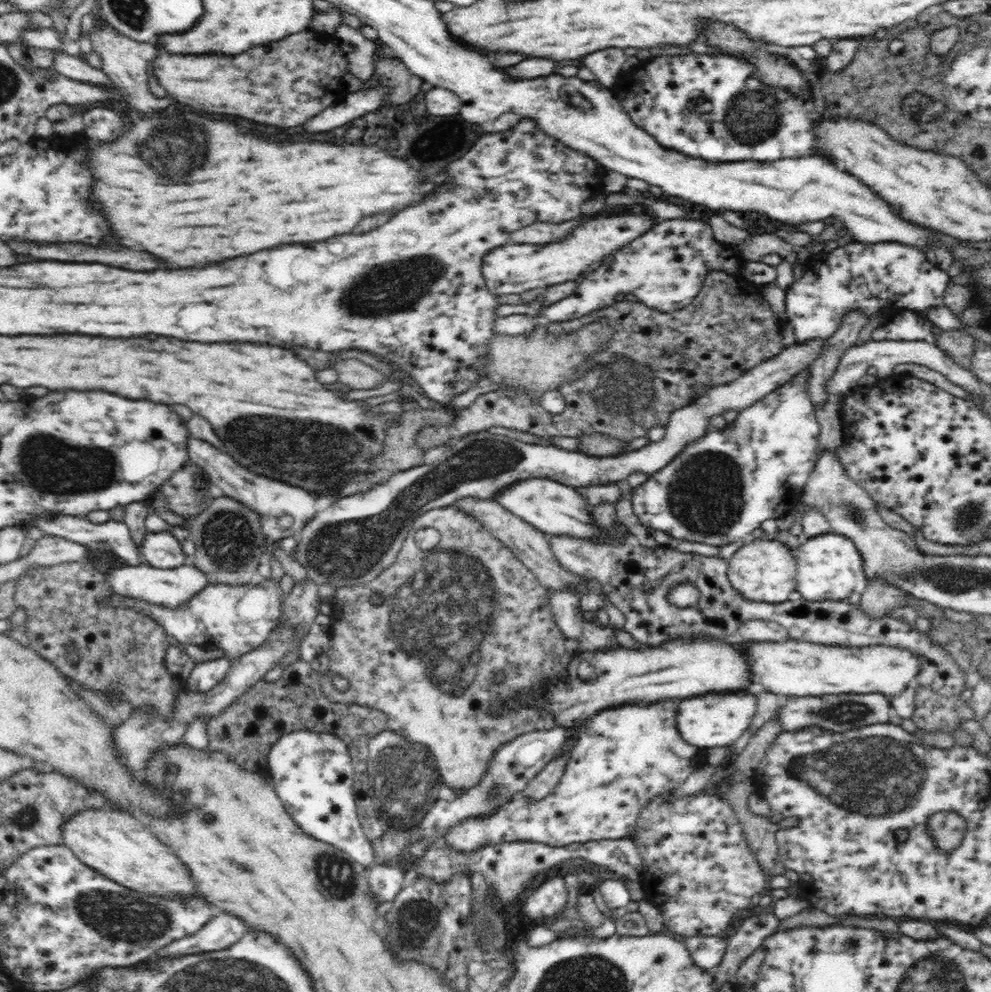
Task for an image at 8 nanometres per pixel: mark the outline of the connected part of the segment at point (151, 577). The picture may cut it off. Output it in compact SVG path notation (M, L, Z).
M191 563L172 569L155 568L150 564L148 566L145 566L145 564L139 564L139 566L126 564L124 567L113 569L105 574L105 580L116 595L136 598L143 600L144 603L166 607L166 609L182 607L189 602L188 600L192 596L196 596L198 592L204 591L209 586L206 576L193 567Z

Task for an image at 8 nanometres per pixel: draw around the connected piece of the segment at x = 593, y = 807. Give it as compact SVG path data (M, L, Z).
M674 700L654 702L654 704L626 704L620 708L602 710L585 724L588 732L580 732L576 740L569 744L569 759L564 774L556 788L542 800L532 802L529 798L516 799L503 804L496 812L483 817L468 817L462 824L452 828L444 837L445 843L460 852L472 852L480 846L527 840L548 844L556 848L567 847L574 842L597 840L618 840L627 838L637 829L640 809L656 795L668 793L677 788L694 771L704 767L707 749L688 744L676 728L676 708Z

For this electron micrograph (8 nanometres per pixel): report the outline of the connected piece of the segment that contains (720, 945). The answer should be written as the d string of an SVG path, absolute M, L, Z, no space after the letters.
M722 935L680 938L688 951L696 966L712 972L726 954L726 939Z

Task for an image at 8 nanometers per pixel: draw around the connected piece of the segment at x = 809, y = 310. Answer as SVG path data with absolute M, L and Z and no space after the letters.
M894 242L848 244L848 246L833 249L829 253L813 255L810 264L804 268L803 276L785 291L784 309L786 309L788 321L794 328L795 342L806 342L812 338L827 339L836 332L842 316L850 310L861 310L869 318L876 312L888 317L906 309L922 313L934 306L942 306L944 292L946 292L949 281L950 278L946 271L937 265L932 265L920 250L916 250L912 246L894 244Z

